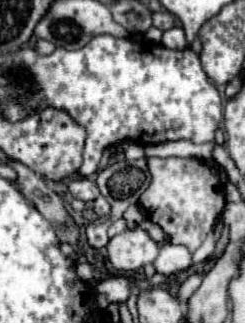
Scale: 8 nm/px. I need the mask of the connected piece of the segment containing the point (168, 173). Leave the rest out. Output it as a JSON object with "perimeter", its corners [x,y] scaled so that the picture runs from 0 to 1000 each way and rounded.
{"perimeter":[[[604,486],[596,505],[620,542],[612,579],[571,610],[596,672],[661,703],[661,715],[694,734],[694,752],[751,759],[776,783],[792,783],[906,666],[922,610],[898,548],[841,505],[784,486]]]}

